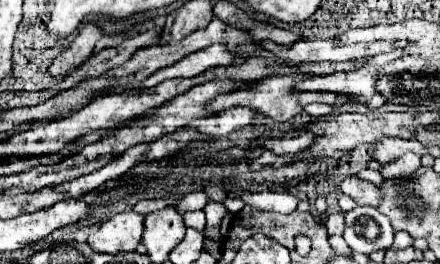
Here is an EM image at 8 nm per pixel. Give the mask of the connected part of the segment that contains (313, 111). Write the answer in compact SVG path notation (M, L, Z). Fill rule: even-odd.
M311 103L303 107L303 110L311 116L326 116L333 113L333 107L325 103Z

